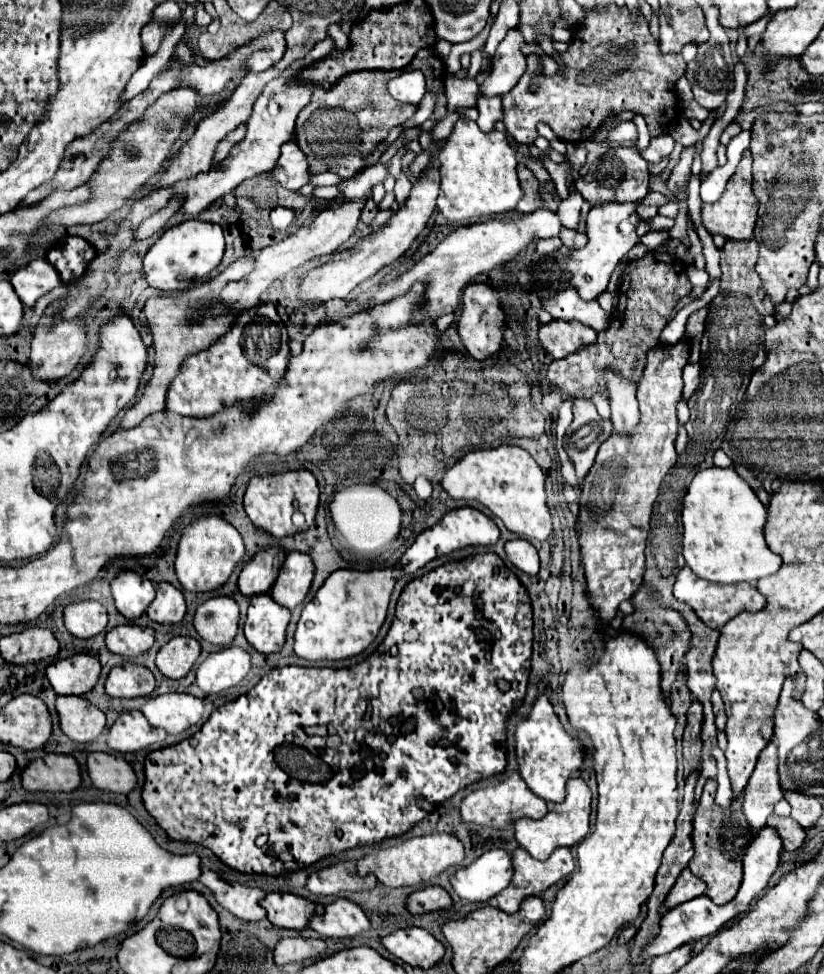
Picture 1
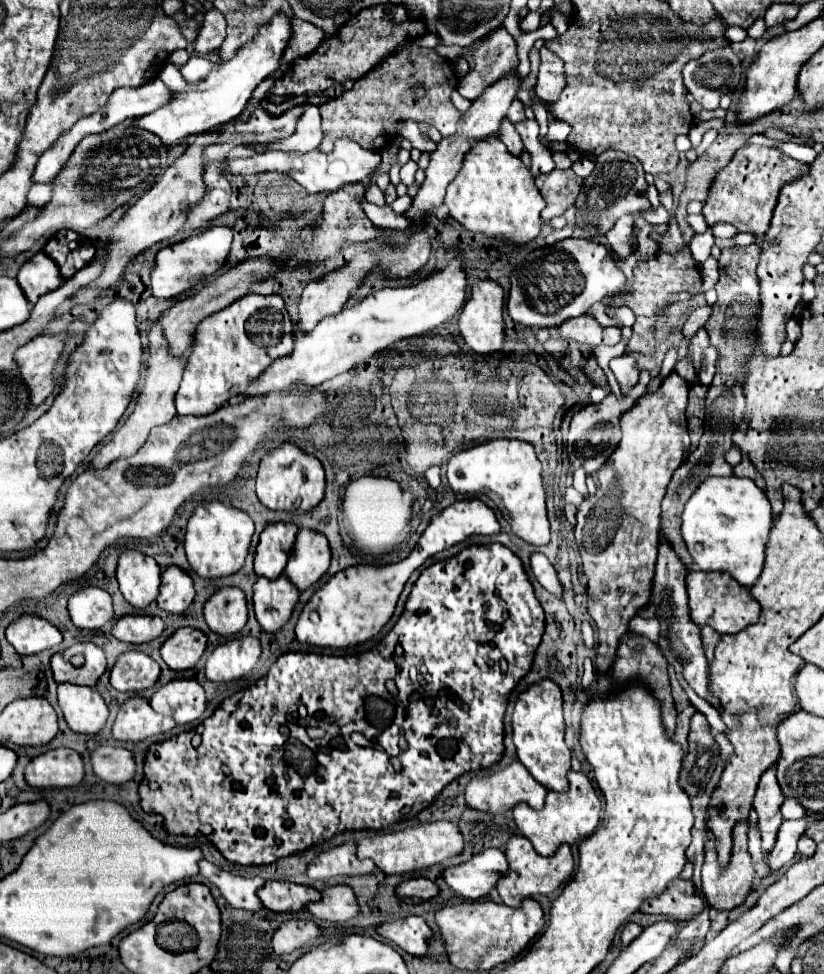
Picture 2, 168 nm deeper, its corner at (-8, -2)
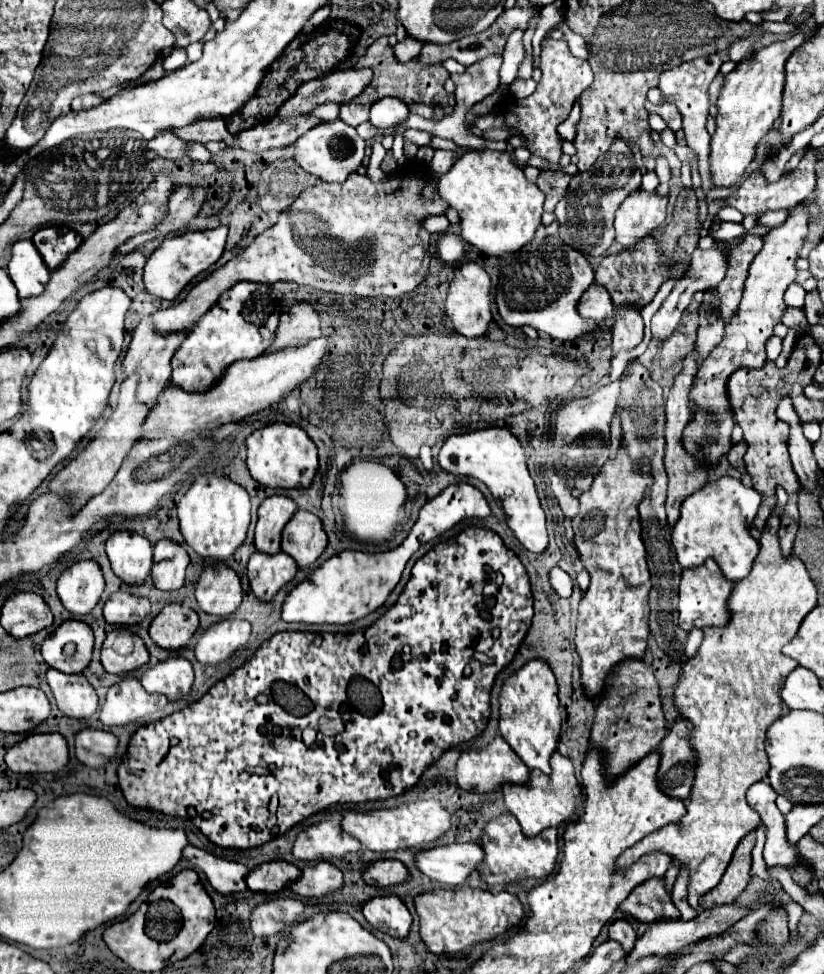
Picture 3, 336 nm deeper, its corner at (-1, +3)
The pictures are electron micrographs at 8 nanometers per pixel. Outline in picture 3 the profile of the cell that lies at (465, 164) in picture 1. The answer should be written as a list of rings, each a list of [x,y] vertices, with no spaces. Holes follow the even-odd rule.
[[[484,150],[484,154],[470,152],[458,158],[452,168],[438,178],[438,192],[458,210],[462,238],[488,256],[518,252],[534,238],[534,232],[540,226],[544,194],[510,162],[508,152]]]

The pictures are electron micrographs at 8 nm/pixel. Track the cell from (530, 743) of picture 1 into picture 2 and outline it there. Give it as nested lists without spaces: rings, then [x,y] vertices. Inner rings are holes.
[[[545,679],[521,693],[513,711],[513,743],[517,747],[519,761],[527,767],[535,781],[539,781],[547,791],[557,793],[569,789],[567,773],[571,771],[571,749],[563,739],[561,703],[561,689],[553,681]]]

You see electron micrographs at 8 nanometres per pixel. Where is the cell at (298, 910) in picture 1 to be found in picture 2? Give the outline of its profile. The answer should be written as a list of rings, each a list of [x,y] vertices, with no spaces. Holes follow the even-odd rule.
[[[267,881],[263,889],[259,889],[259,899],[269,911],[275,913],[299,913],[313,901],[321,899],[321,893],[287,881]]]

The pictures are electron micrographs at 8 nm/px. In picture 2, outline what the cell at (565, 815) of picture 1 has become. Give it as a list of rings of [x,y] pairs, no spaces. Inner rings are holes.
[[[571,771],[567,793],[549,791],[547,799],[545,799],[545,807],[539,813],[535,813],[529,805],[515,805],[513,819],[515,819],[519,833],[533,843],[535,851],[543,857],[551,857],[559,849],[559,845],[563,845],[563,843],[573,845],[577,841],[587,839],[599,823],[599,813],[601,813],[601,801],[597,797],[589,777],[583,773]]]

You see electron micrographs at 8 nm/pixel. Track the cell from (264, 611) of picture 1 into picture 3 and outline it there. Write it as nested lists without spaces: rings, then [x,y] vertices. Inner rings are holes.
[[[282,550],[278,554],[254,552],[248,562],[250,588],[256,594],[256,598],[264,602],[272,600],[274,594],[284,584],[288,584],[296,572],[298,572],[296,562]]]

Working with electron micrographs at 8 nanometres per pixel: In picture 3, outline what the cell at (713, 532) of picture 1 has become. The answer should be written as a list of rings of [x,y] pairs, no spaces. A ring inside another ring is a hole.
[[[720,478],[706,484],[700,492],[688,496],[682,504],[678,524],[672,528],[676,560],[682,568],[694,568],[712,558],[730,582],[746,578],[758,554],[758,542],[750,536],[750,524],[758,512],[760,494],[736,478]]]

